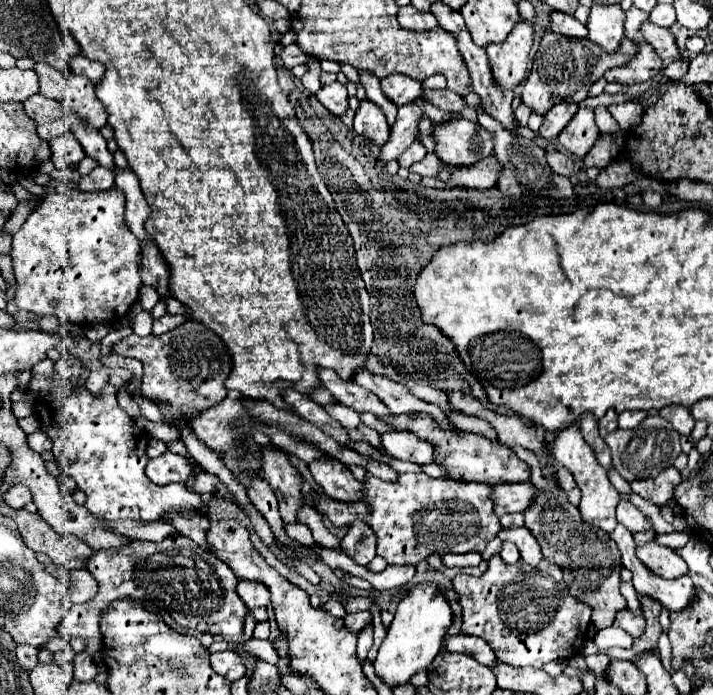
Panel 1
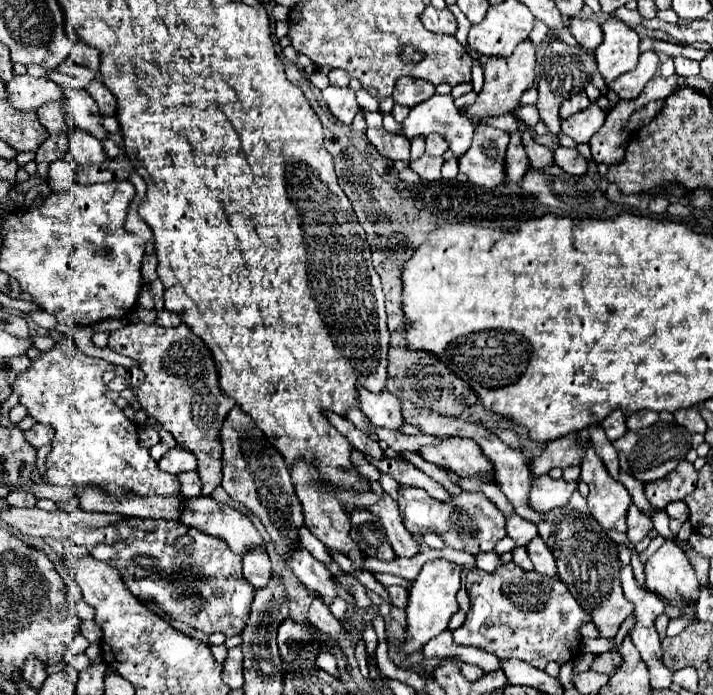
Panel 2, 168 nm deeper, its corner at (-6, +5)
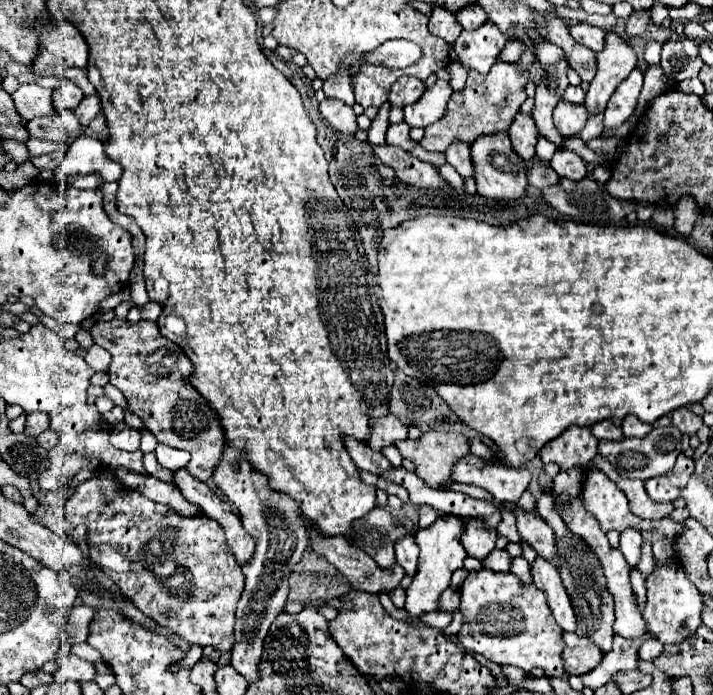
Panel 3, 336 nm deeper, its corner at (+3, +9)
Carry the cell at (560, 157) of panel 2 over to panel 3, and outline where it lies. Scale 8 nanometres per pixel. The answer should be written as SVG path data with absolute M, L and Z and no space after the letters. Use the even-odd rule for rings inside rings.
M557 150L553 160L551 160L551 168L561 176L561 178L569 178L569 180L583 180L587 176L587 168L585 162L581 160L581 156L577 156L571 150Z

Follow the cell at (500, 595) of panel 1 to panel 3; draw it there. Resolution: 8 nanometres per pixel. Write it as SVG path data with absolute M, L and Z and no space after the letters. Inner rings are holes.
M469 572L461 584L463 628L459 642L465 650L477 652L501 666L517 666L525 672L541 668L547 678L565 676L561 628L551 616L545 594L535 586L525 586L511 572Z

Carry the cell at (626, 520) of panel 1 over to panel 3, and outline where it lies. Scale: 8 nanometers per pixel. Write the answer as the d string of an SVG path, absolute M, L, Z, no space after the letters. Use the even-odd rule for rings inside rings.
M623 530L621 532L621 552L629 564L629 568L637 568L639 558L641 558L641 532L639 530Z

